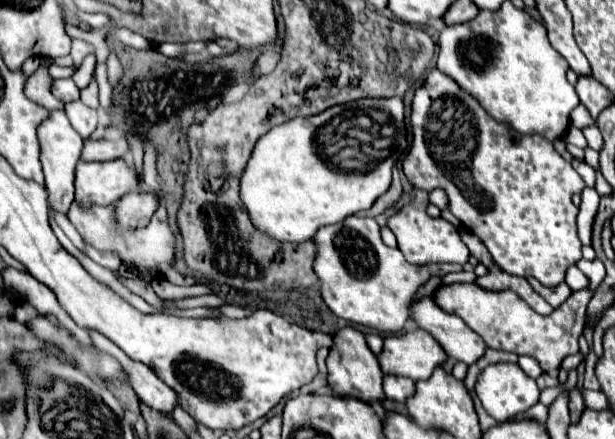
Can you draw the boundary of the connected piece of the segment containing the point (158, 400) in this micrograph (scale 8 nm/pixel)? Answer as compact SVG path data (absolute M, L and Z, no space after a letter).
M89 332L89 334L97 350L113 356L121 364L127 376L127 384L135 390L141 402L163 414L171 414L179 406L177 392L173 392L165 382L161 382L151 368L145 368L145 364L137 364L135 360L129 360L129 356L121 352L121 348L117 348L109 338L99 336L99 332Z

